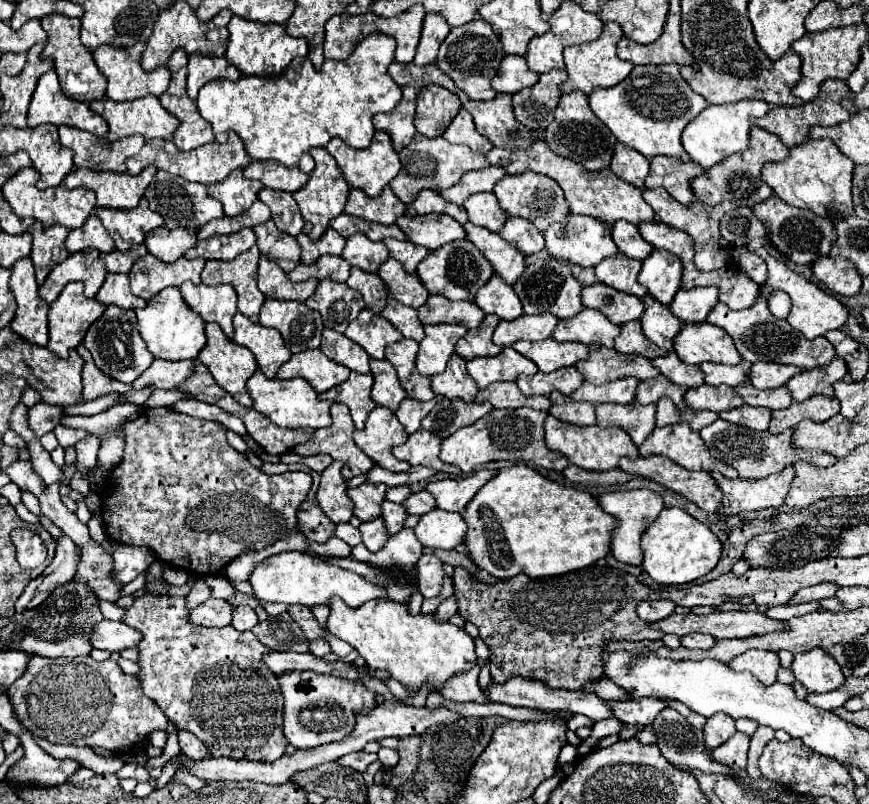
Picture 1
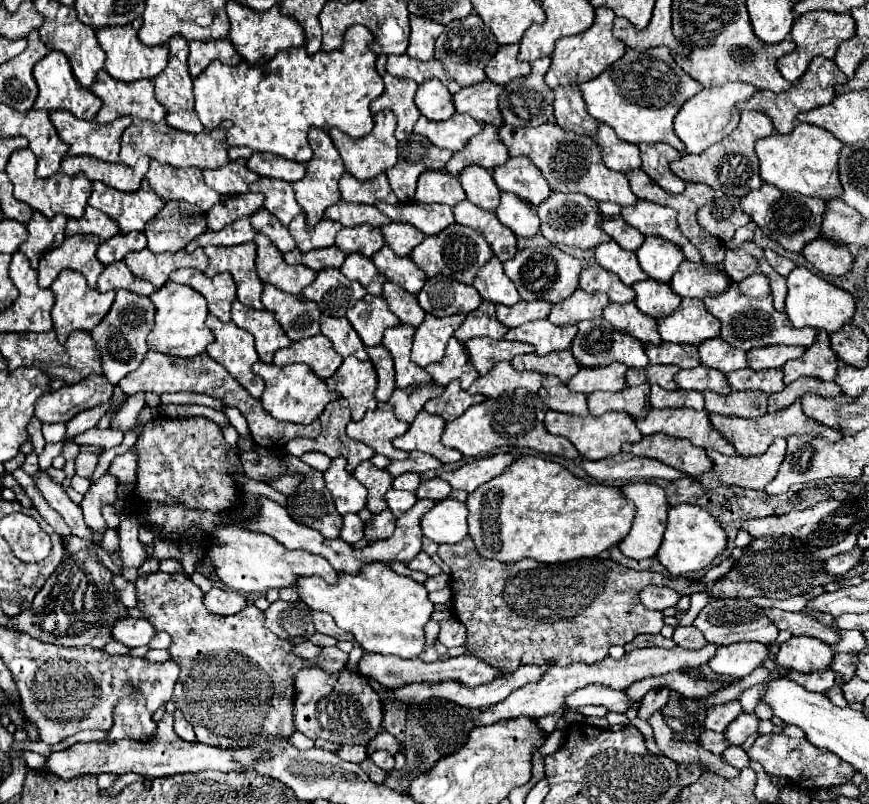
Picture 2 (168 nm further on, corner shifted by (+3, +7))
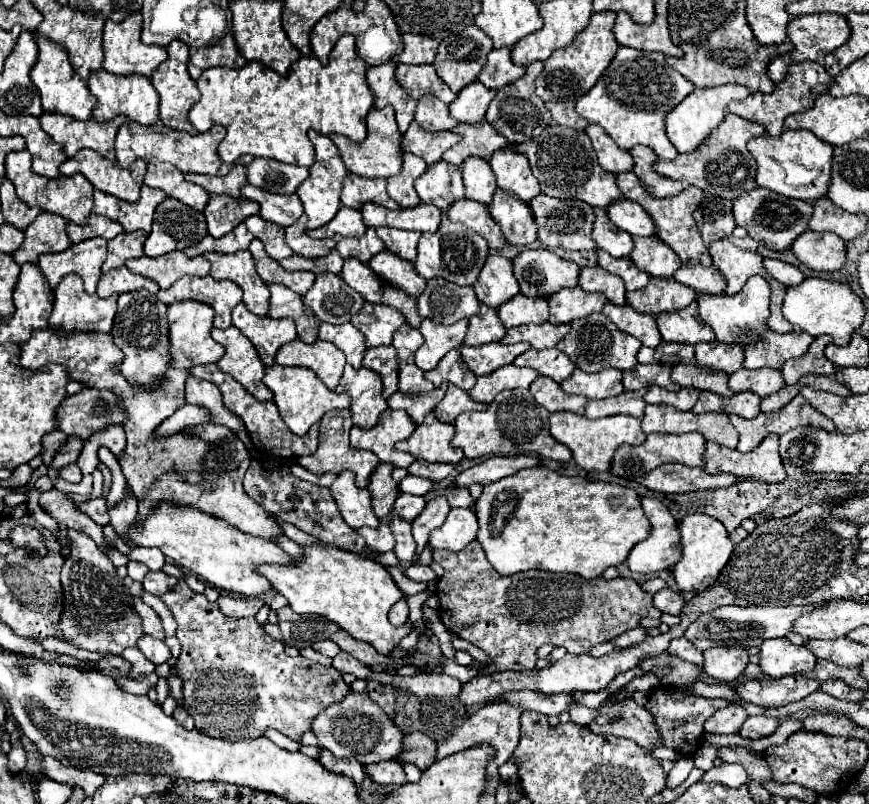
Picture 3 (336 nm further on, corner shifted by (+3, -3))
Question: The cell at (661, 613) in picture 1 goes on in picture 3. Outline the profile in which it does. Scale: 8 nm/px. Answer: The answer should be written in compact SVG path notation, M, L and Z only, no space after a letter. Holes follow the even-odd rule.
M664 588L660 592L654 594L652 598L652 604L654 608L658 608L660 612L668 612L668 614L680 614L682 606L684 606L684 598L682 594L670 590L670 588Z

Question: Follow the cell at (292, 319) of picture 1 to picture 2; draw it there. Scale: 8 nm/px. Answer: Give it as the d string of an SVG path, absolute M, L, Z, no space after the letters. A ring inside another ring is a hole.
M264 284L262 304L266 310L276 314L276 320L282 324L292 342L310 338L312 334L320 332L320 310L316 302L304 300L304 296L286 294L272 284Z

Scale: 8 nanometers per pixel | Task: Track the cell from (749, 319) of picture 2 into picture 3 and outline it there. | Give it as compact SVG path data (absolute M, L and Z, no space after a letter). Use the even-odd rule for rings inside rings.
M752 276L746 286L734 294L734 296L728 296L728 294L722 294L722 296L716 296L716 298L708 298L708 296L698 296L696 302L698 302L698 312L700 312L700 318L712 326L714 334L716 334L716 340L722 342L722 344L740 344L740 346L750 346L750 344L756 344L760 342L762 334L768 328L766 320L770 318L770 284L762 278L762 276Z

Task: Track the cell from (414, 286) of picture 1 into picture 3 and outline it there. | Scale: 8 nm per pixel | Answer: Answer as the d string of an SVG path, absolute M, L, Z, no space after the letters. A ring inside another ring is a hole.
M384 250L380 254L376 254L368 266L378 274L378 278L402 292L406 292L408 296L418 298L424 288L426 288L426 280L420 278L420 274L416 274L412 262L396 258L392 252Z

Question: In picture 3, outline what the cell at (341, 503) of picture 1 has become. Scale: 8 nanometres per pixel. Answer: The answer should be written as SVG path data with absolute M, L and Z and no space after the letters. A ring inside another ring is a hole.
M344 470L338 474L334 484L330 486L330 492L338 504L338 510L344 518L344 522L350 528L362 528L362 526L378 526L380 520L374 516L370 508L370 494L364 488L358 488L354 484L354 474Z

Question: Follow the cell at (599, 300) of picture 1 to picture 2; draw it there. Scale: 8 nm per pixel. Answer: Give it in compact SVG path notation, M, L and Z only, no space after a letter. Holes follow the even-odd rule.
M592 264L582 270L580 288L586 292L604 292L608 294L610 302L618 302L618 304L634 302L636 298L630 286L626 286L616 274L600 268L598 264Z

